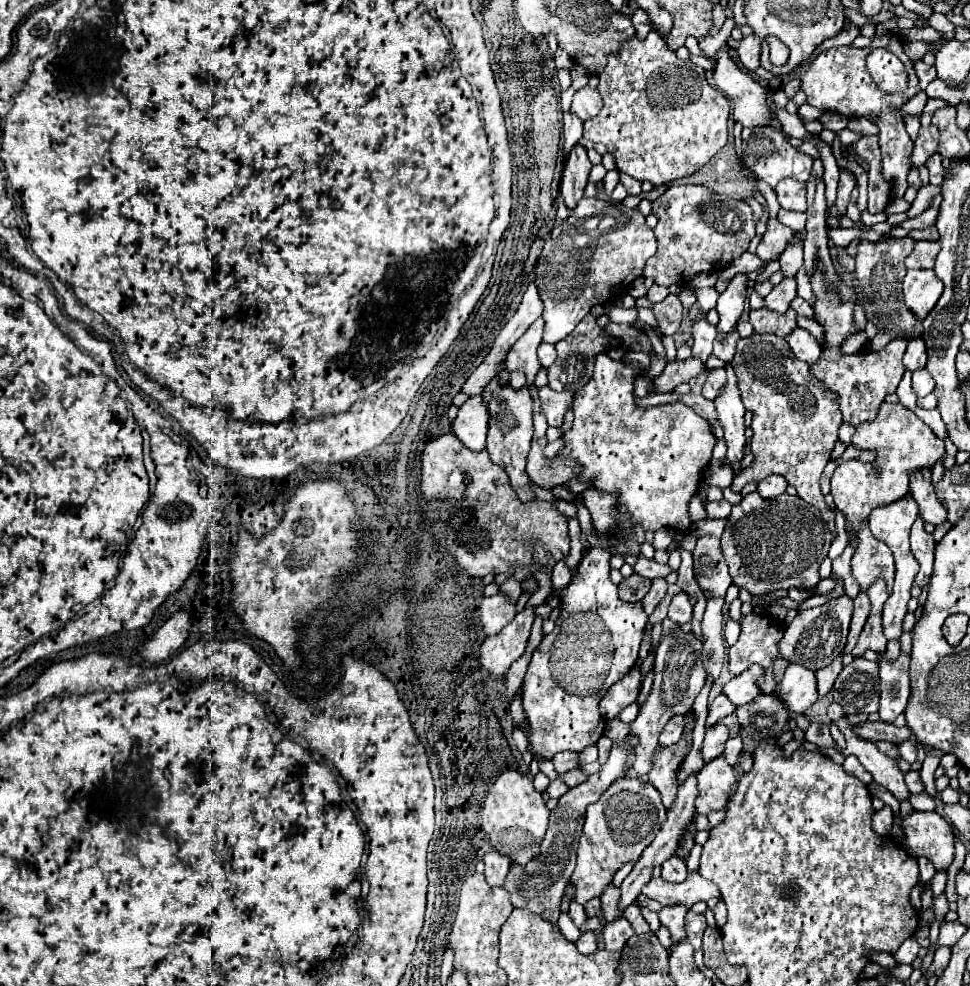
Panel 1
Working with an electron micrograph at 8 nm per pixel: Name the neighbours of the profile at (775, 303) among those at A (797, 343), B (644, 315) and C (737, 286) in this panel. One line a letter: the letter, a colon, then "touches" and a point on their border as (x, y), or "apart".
A: apart
B: apart
C: apart

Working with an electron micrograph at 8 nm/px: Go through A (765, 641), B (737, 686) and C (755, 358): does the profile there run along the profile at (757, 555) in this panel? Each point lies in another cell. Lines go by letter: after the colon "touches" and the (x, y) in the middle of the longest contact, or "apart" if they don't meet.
A: apart
B: apart
C: touches (819, 513)

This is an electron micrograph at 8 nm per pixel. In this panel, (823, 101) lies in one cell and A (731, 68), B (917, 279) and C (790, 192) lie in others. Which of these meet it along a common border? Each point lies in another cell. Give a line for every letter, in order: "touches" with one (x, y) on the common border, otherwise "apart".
A: apart
B: apart
C: apart

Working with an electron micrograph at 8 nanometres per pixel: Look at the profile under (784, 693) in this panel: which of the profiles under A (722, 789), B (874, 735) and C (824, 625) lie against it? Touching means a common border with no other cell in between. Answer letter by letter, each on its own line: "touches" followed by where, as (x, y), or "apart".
A: apart
B: apart
C: touches (803, 664)

